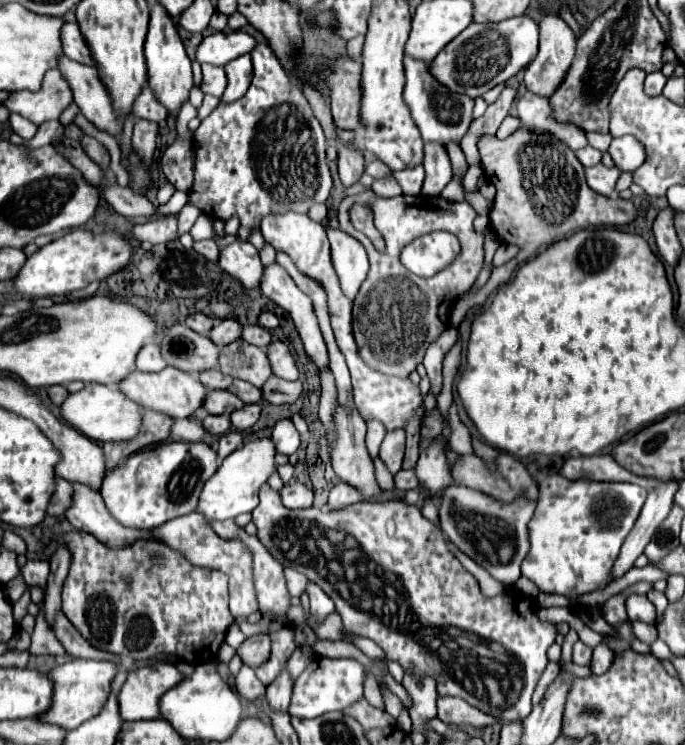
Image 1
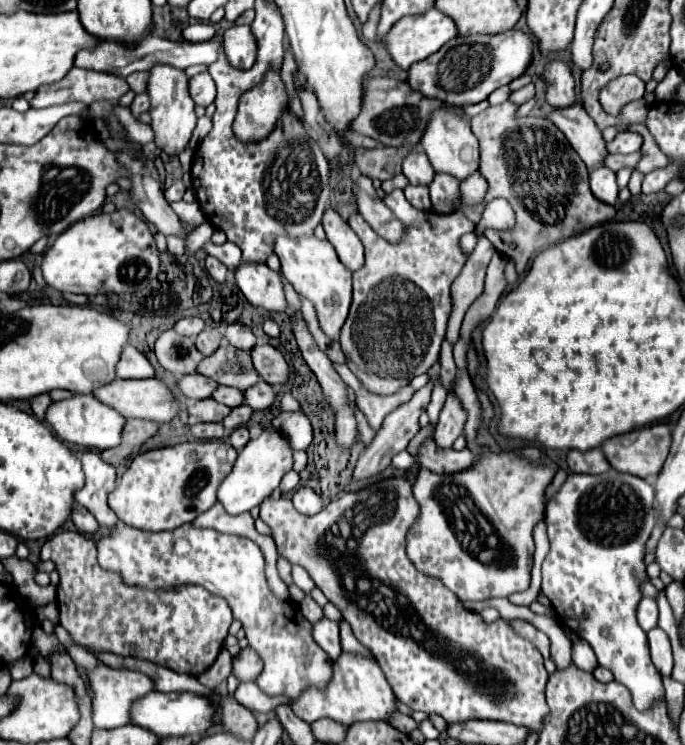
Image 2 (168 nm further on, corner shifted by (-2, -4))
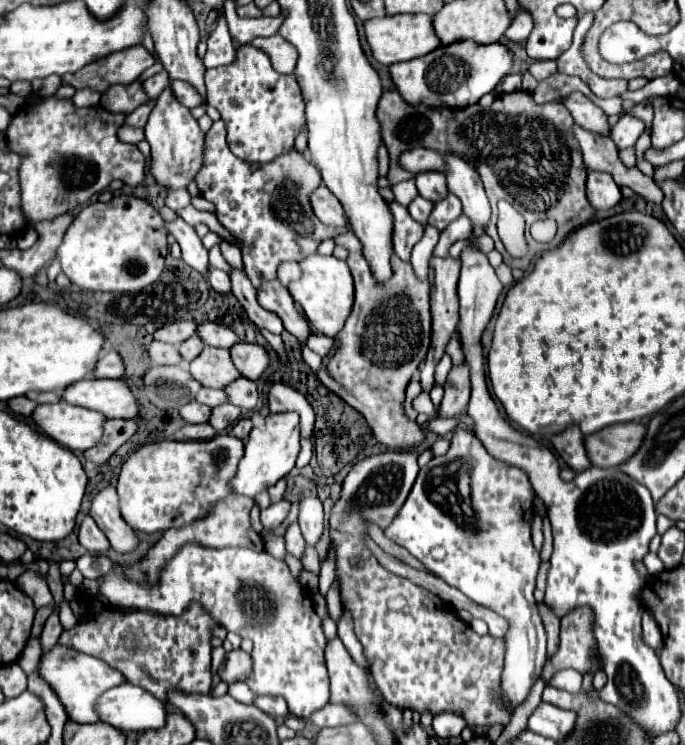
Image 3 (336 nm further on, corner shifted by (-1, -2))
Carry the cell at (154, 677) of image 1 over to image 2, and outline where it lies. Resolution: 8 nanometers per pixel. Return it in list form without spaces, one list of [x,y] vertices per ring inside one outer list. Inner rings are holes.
[[[99,665],[95,671],[87,671],[91,679],[91,687],[95,691],[93,699],[93,723],[97,729],[115,729],[131,723],[131,705],[133,701],[145,697],[155,689],[155,683],[149,675],[129,669],[111,669],[105,665]]]

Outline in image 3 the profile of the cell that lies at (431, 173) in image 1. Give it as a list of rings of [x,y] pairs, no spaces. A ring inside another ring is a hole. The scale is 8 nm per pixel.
[[[448,195],[444,201],[440,201],[440,203],[434,205],[434,211],[432,211],[428,223],[432,227],[436,227],[438,231],[442,231],[454,219],[458,219],[460,215],[462,215],[462,203],[460,203],[460,199],[456,195]]]

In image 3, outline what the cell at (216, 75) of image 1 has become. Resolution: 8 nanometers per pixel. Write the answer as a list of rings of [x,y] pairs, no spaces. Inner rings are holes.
[[[172,81],[172,93],[188,109],[194,109],[194,107],[200,107],[202,105],[202,99],[196,93],[196,89],[192,85],[184,83],[184,81]]]

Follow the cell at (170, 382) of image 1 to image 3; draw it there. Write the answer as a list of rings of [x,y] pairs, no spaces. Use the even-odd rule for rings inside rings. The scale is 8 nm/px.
[[[82,379],[62,393],[62,401],[100,411],[104,417],[136,419],[138,405],[122,379]]]

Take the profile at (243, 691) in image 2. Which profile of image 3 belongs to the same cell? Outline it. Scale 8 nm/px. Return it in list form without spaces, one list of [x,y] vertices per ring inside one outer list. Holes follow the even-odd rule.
[[[238,681],[228,685],[228,693],[236,699],[236,701],[242,701],[242,703],[252,703],[254,701],[254,693],[248,689],[248,685],[244,681]]]

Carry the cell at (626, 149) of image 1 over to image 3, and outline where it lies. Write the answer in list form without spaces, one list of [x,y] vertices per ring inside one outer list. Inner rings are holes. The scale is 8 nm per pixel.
[[[622,115],[620,121],[612,127],[612,141],[616,143],[618,149],[622,147],[632,147],[638,137],[644,133],[644,121],[634,117],[634,115]]]

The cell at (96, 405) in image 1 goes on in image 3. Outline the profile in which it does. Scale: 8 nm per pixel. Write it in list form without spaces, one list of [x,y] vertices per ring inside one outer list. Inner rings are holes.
[[[58,401],[54,405],[38,405],[32,421],[50,439],[62,443],[70,451],[86,451],[102,439],[104,415],[84,407]]]

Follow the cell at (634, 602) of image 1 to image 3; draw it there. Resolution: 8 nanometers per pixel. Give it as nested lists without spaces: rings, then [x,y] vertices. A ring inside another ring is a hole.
[[[644,611],[644,615],[642,615],[642,639],[654,651],[658,651],[662,645],[662,633],[660,633],[654,617],[648,611]]]

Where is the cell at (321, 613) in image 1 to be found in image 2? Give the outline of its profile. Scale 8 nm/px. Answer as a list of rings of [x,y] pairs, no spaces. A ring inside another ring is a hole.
[[[321,617],[317,623],[313,623],[313,639],[333,661],[341,655],[337,621],[331,621],[329,617]]]

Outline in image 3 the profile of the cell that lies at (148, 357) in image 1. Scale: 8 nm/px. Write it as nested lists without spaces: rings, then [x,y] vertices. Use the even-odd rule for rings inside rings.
[[[108,351],[98,359],[98,365],[94,367],[94,377],[108,377],[108,379],[120,379],[124,375],[122,359],[116,351]]]

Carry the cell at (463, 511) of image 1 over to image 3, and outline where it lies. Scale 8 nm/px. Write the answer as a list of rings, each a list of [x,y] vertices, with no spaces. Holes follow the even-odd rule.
[[[456,427],[448,453],[442,457],[434,457],[426,469],[420,469],[406,503],[394,517],[394,523],[390,523],[390,527],[384,531],[388,539],[406,547],[418,561],[422,561],[448,585],[460,589],[472,601],[496,611],[510,623],[510,629],[504,635],[506,659],[502,673],[502,691],[506,691],[514,707],[526,701],[546,661],[546,633],[534,601],[534,581],[540,567],[540,555],[534,549],[530,537],[532,511],[532,487],[526,479],[526,473],[522,473],[520,467],[494,459],[482,447],[482,441],[476,435],[472,435],[468,429]]]

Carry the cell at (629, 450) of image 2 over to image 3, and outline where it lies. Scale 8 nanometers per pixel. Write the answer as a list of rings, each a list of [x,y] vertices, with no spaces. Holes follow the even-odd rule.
[[[616,423],[616,425],[604,427],[602,431],[596,431],[594,435],[584,437],[586,455],[590,455],[590,463],[594,463],[596,467],[618,467],[620,463],[624,463],[628,457],[636,453],[636,449],[644,439],[644,433],[646,433],[646,427],[642,423],[620,423],[620,425]]]

